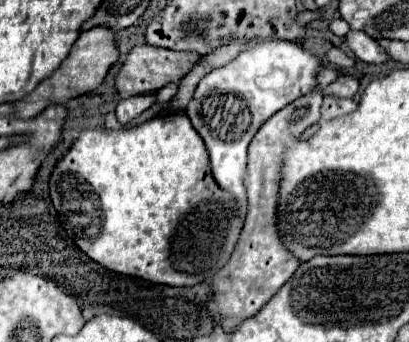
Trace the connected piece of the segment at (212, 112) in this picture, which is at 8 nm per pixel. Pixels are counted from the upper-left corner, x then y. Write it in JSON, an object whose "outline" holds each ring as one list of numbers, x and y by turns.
{"outline":[[265,41,249,45,231,63,213,69,199,81,195,97,185,113,207,143,207,151,211,155,211,173,215,181,221,189,229,191,237,199,243,215,247,211,243,177,247,167,247,147,251,139,271,115,317,87,317,75,321,67,321,57,293,41]]}

